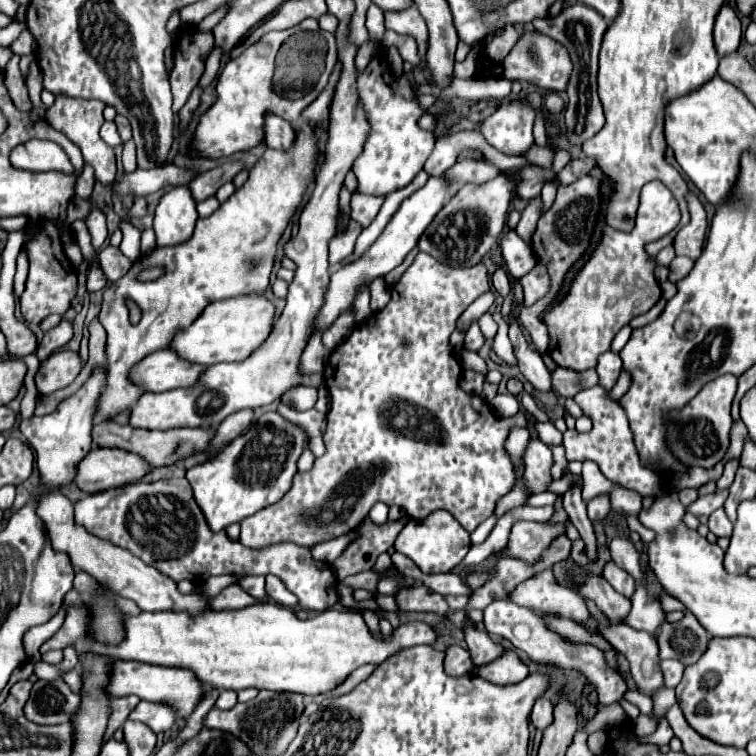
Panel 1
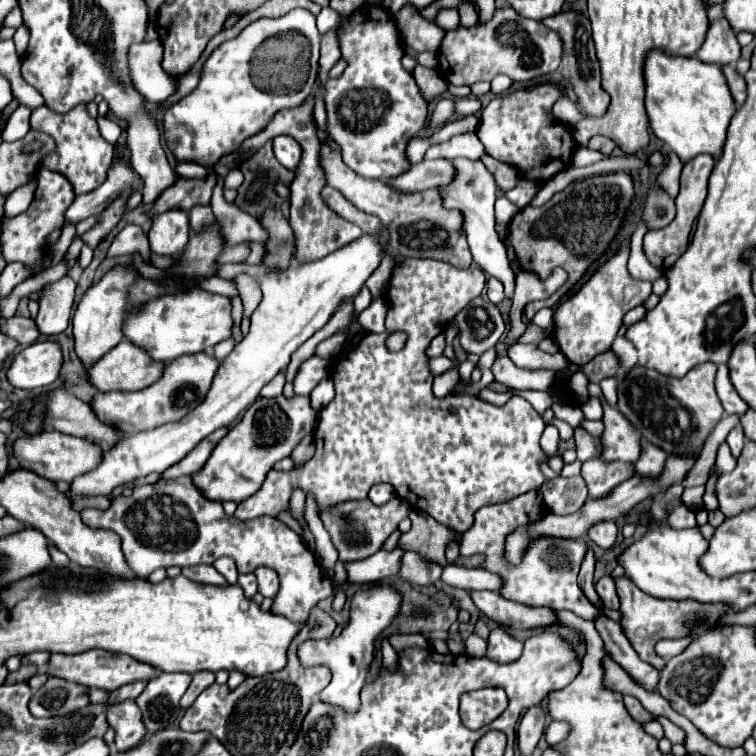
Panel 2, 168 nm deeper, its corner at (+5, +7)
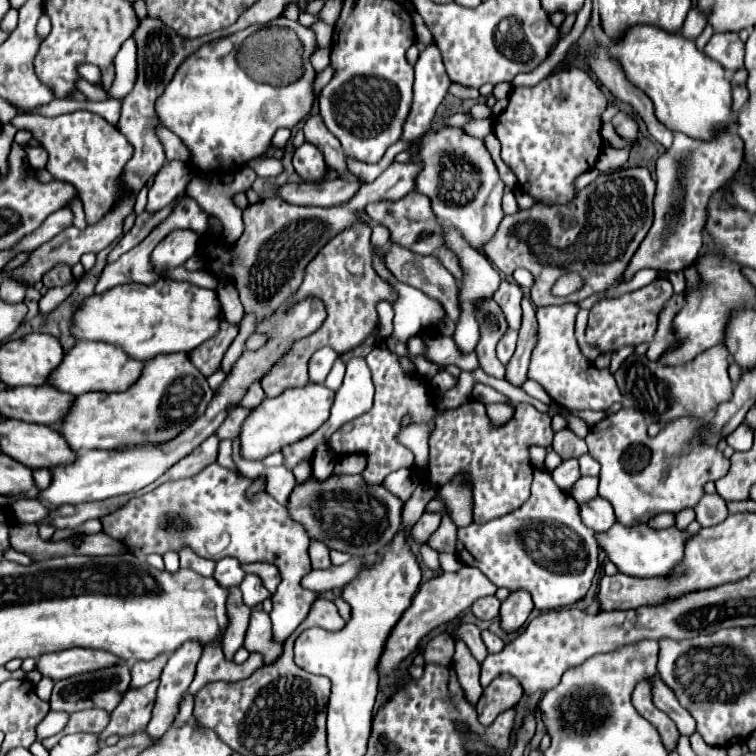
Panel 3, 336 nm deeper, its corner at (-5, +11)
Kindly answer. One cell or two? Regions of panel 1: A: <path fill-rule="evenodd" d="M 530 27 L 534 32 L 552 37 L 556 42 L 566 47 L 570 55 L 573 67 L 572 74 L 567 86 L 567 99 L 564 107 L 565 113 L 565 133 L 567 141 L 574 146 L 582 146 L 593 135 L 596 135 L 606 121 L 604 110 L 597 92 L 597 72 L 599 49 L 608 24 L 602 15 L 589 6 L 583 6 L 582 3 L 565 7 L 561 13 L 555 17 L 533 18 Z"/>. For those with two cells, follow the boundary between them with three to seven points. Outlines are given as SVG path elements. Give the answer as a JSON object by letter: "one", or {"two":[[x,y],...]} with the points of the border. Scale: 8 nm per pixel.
{"A":"one"}

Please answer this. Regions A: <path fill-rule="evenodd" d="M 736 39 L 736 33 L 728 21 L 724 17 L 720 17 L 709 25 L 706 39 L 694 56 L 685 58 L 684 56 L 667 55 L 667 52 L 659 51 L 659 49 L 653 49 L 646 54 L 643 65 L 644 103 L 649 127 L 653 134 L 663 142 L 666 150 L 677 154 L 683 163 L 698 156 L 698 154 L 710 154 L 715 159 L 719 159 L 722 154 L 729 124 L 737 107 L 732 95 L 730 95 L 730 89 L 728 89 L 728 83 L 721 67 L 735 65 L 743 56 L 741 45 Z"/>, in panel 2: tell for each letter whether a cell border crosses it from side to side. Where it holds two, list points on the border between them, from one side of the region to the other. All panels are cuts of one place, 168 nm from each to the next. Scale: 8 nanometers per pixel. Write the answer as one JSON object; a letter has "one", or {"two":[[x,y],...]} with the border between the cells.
{"A":{"two":[[695,55],[701,61],[715,63],[720,67]]}}

